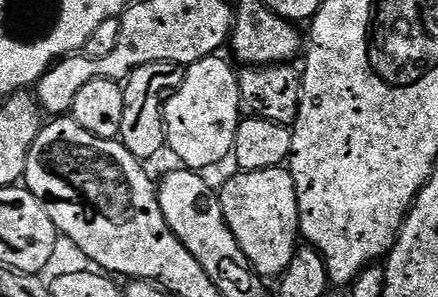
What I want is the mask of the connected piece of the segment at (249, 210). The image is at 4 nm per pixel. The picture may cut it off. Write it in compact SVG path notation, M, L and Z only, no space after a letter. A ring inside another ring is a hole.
M274 166L235 172L223 190L221 186L218 196L225 220L256 274L267 280L278 279L289 268L289 260L293 260L301 242L299 205L290 169Z

